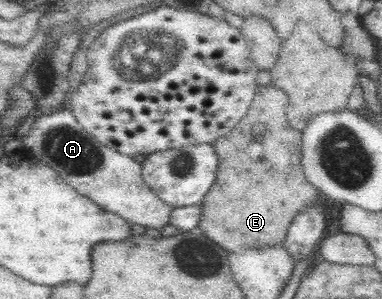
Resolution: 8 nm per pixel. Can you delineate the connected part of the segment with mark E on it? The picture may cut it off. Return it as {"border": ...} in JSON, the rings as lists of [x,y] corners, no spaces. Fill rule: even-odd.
{"border":[[[271,83],[267,86],[257,86],[253,103],[247,115],[241,119],[225,137],[213,143],[218,155],[218,168],[213,187],[207,191],[200,203],[201,217],[197,227],[213,243],[219,247],[235,253],[245,249],[257,247],[275,247],[284,243],[287,229],[293,217],[303,209],[315,203],[318,191],[307,181],[299,167],[299,143],[302,143],[302,133],[293,129],[286,118],[288,95]]]}

